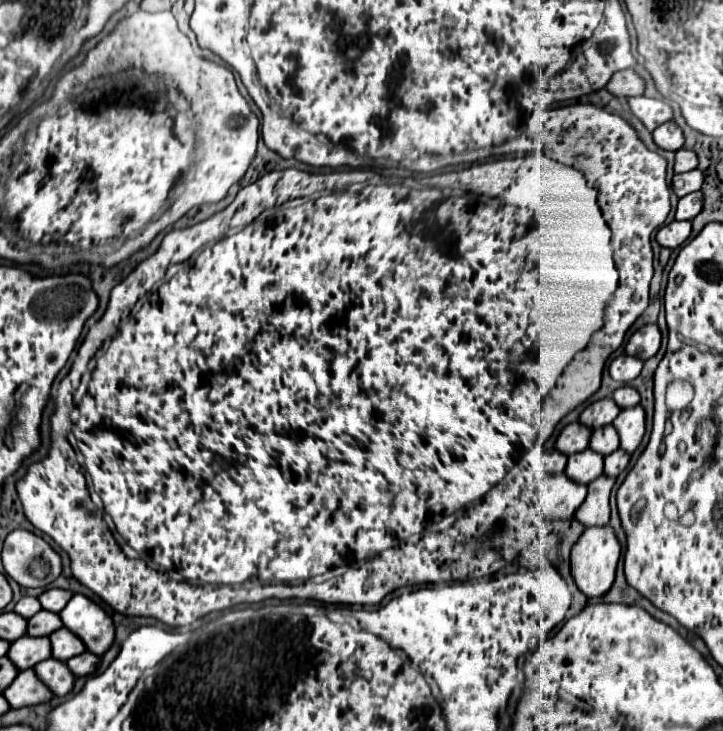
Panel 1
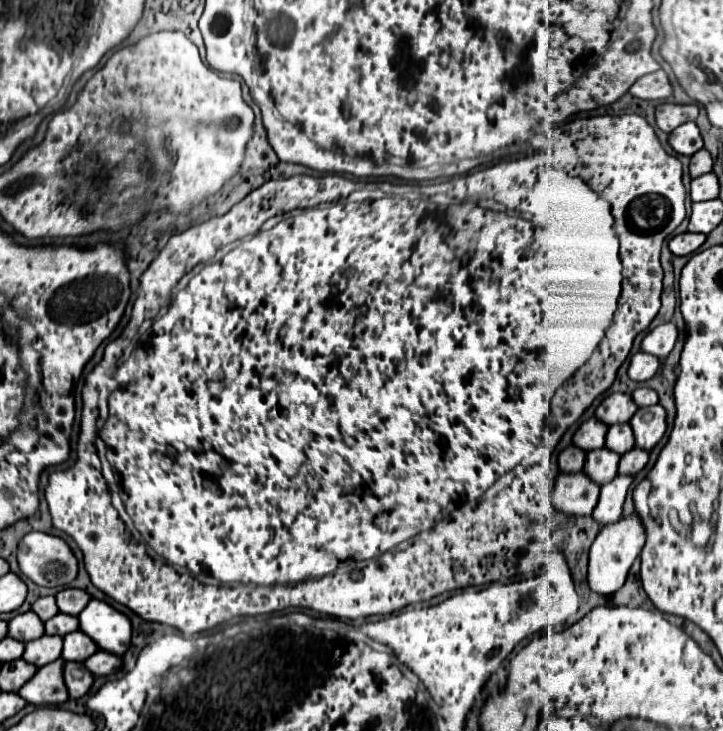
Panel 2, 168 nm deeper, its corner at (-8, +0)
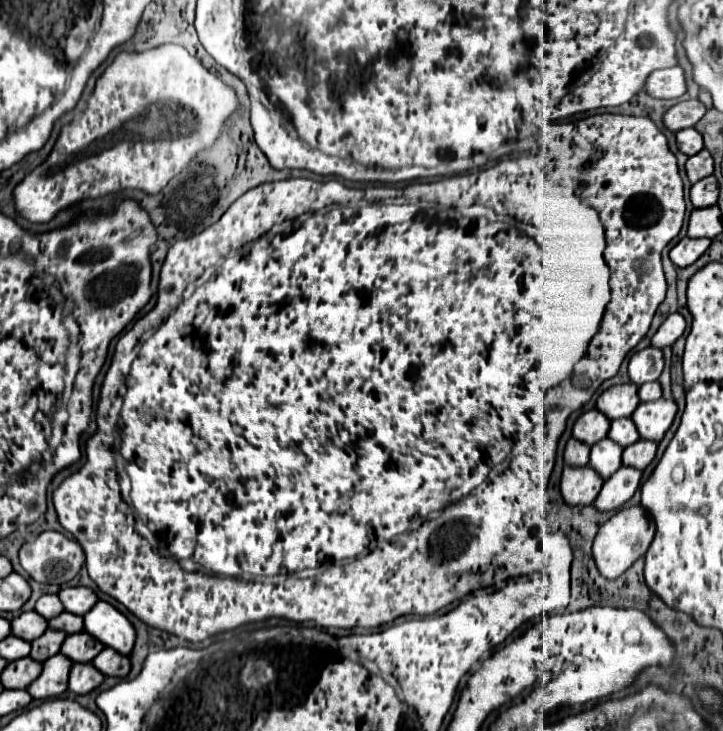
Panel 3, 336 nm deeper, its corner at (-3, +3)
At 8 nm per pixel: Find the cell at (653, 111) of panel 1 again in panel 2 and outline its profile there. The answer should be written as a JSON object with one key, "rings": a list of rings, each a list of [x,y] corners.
{"rings":[[[662,103],[656,109],[656,123],[662,131],[672,133],[676,127],[680,127],[686,121],[696,121],[698,117],[698,105],[678,105],[678,103]]]}

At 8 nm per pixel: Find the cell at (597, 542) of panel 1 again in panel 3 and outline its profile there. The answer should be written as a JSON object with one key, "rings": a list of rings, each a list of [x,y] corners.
{"rings":[[[627,506],[621,508],[617,514],[613,514],[597,532],[593,542],[593,558],[597,564],[597,570],[603,578],[615,580],[619,578],[637,558],[641,558],[655,534],[655,524],[649,512],[643,506]]]}

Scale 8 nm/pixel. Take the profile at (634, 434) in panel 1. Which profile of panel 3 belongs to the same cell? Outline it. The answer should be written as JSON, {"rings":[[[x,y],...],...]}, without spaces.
{"rings":[[[659,398],[655,402],[641,402],[631,418],[643,440],[659,442],[663,434],[669,430],[675,412],[677,412],[677,404],[673,400]]]}

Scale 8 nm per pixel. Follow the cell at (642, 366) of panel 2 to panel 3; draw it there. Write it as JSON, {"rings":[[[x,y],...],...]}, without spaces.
{"rings":[[[643,348],[629,358],[629,378],[637,386],[653,382],[663,370],[663,354],[657,348]]]}

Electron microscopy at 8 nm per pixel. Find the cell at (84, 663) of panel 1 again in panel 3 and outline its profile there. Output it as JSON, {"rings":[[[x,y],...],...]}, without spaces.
{"rings":[[[105,648],[93,662],[91,662],[99,672],[103,672],[105,676],[117,676],[117,678],[125,678],[129,674],[129,658],[115,652],[113,648]]]}

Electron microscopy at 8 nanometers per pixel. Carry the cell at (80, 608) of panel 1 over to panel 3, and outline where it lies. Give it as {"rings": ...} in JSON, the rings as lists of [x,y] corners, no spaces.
{"rings":[[[97,602],[85,616],[85,632],[101,640],[105,646],[117,650],[119,654],[129,654],[135,644],[135,630],[131,622],[111,604]]]}

